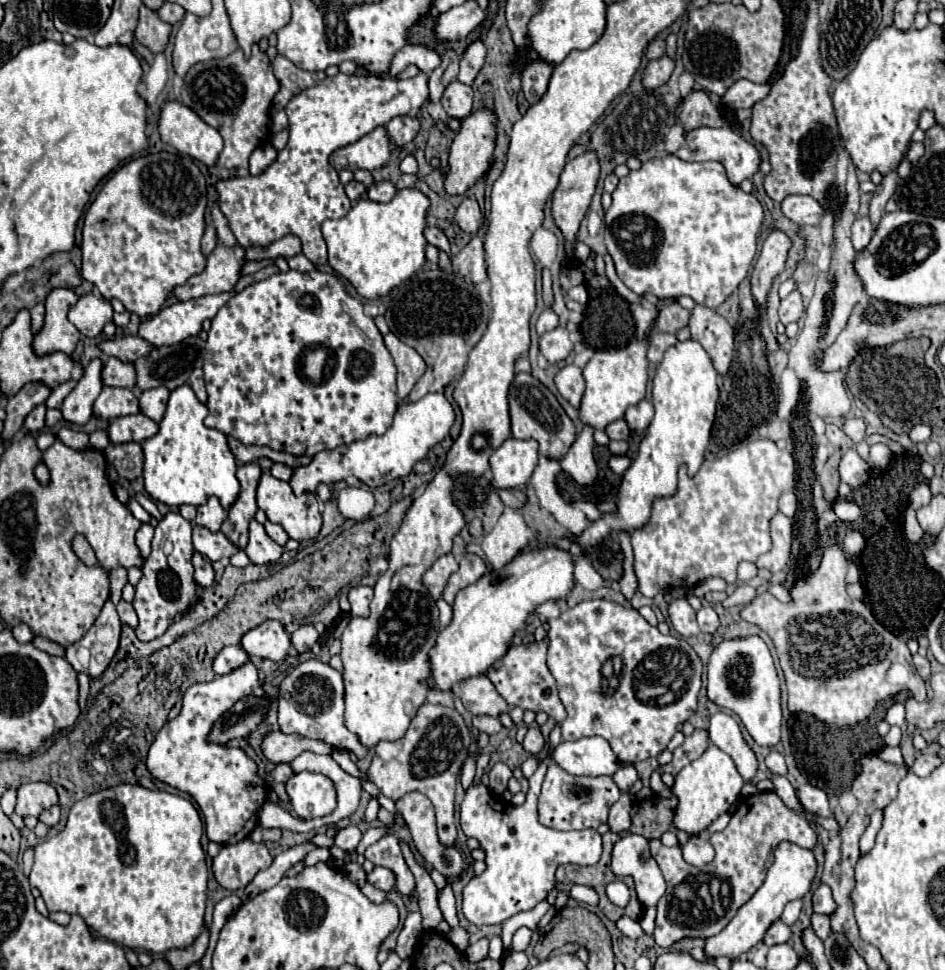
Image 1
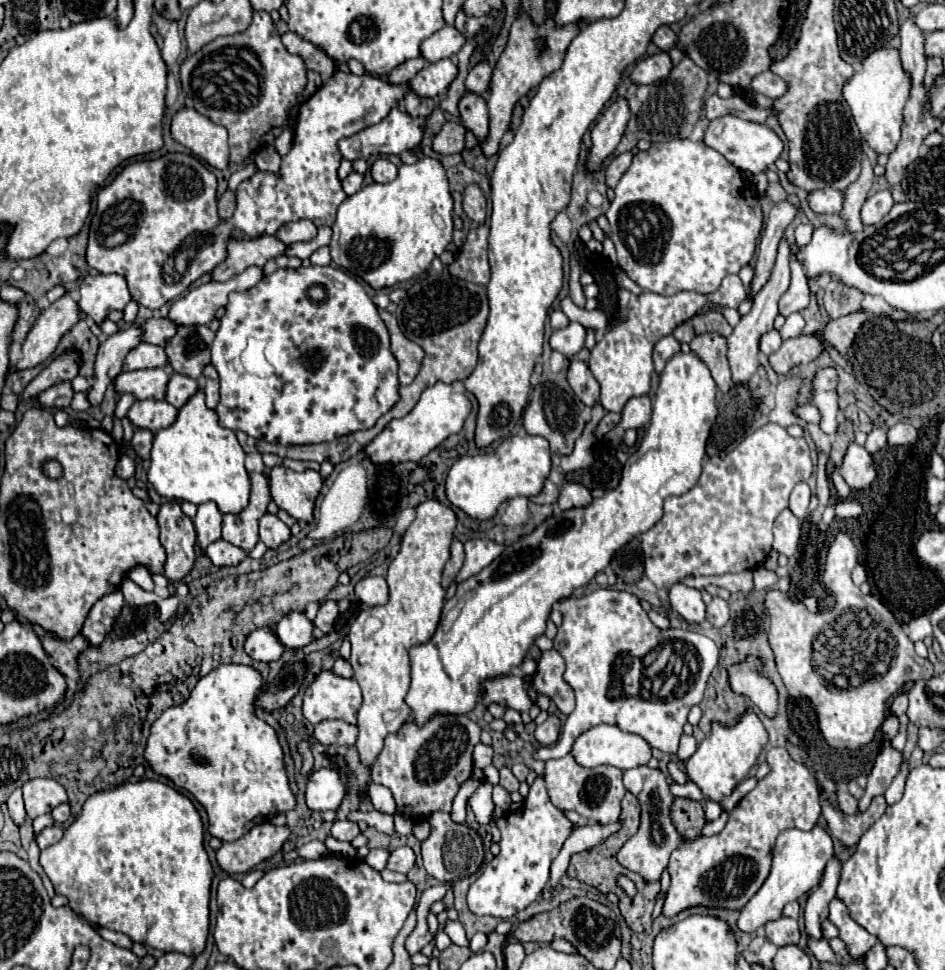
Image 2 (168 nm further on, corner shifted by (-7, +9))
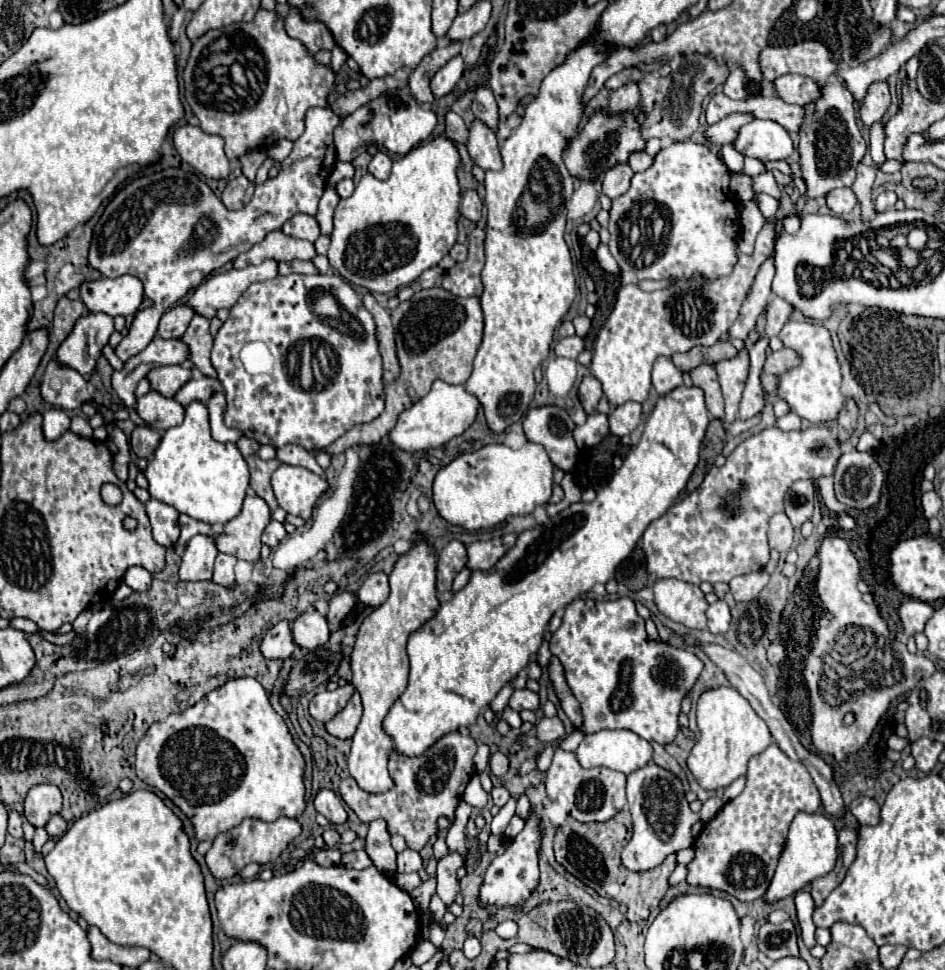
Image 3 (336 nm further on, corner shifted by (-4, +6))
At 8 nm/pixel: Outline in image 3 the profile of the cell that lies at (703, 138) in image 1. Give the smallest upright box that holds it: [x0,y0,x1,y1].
[733,119,793,161]

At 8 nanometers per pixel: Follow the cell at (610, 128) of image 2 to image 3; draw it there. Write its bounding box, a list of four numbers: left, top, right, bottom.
[609,83,639,113]

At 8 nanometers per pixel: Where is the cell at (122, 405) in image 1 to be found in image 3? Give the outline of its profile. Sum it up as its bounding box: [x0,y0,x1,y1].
[147,365,191,397]

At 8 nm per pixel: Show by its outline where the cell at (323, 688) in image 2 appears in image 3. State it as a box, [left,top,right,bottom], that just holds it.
[309,683,355,723]

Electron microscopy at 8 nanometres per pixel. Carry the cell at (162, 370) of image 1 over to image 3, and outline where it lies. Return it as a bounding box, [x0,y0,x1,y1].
[181,315,217,377]

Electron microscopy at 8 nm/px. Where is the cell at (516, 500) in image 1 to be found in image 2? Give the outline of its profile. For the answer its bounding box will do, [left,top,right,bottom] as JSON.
[530,480,558,504]

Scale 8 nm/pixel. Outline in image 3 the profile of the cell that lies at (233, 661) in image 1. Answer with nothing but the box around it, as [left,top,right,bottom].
[259,621,295,659]

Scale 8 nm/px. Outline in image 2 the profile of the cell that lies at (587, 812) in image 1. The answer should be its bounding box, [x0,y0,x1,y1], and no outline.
[544,754,626,824]

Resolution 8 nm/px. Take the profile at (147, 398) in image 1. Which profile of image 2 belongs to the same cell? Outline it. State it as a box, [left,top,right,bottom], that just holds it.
[166,374,200,408]

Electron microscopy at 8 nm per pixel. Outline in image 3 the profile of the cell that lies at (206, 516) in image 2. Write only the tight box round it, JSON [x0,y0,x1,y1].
[179,535,217,581]

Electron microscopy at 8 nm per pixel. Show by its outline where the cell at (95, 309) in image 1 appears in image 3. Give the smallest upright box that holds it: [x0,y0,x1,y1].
[79,275,143,317]

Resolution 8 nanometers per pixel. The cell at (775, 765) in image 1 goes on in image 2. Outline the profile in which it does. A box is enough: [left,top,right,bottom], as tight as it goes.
[664,748,820,916]

